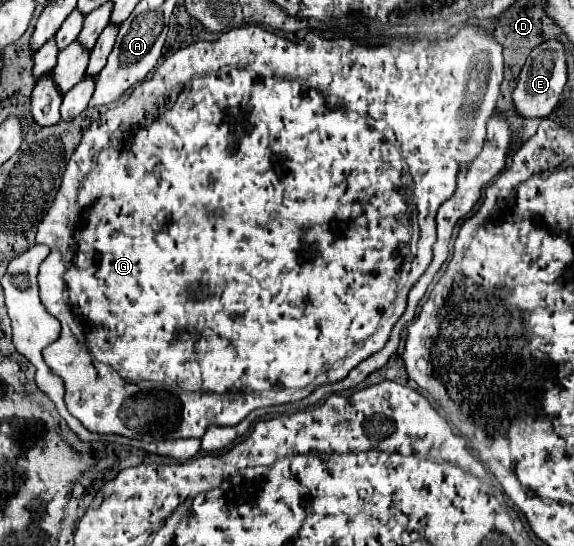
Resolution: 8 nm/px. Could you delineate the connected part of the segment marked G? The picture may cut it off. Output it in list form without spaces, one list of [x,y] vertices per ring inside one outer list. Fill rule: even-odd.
[[[243,26],[243,28],[235,28],[225,32],[219,40],[215,42],[195,42],[191,46],[185,46],[181,50],[177,50],[175,54],[167,56],[163,60],[163,64],[151,74],[151,78],[143,80],[141,84],[137,84],[133,88],[133,92],[125,98],[123,104],[103,112],[91,126],[89,130],[83,134],[81,144],[77,146],[77,150],[73,152],[67,170],[65,170],[65,182],[61,182],[59,192],[53,200],[53,204],[49,206],[47,214],[43,216],[39,230],[37,230],[37,244],[47,244],[51,248],[51,254],[43,260],[41,268],[39,268],[39,294],[41,294],[41,302],[45,306],[45,310],[55,316],[63,330],[61,336],[43,350],[43,358],[47,362],[47,366],[63,378],[65,382],[65,404],[67,410],[91,432],[97,434],[119,434],[119,436],[127,436],[127,438],[137,438],[137,440],[145,440],[145,442],[161,442],[161,440],[175,440],[175,438],[201,438],[205,434],[205,430],[209,428],[209,424],[215,426],[235,426],[239,424],[249,412],[253,412],[255,408],[265,408],[265,406],[275,406],[275,404],[287,404],[287,402],[297,402],[307,398],[315,388],[323,386],[323,384],[333,384],[343,380],[359,362],[363,362],[365,358],[369,358],[371,354],[379,352],[385,342],[389,340],[391,328],[395,326],[395,322],[403,316],[405,312],[405,304],[407,304],[407,292],[411,290],[411,286],[419,280],[419,276],[425,272],[425,268],[431,262],[431,246],[435,242],[435,214],[439,210],[439,206],[449,200],[455,192],[455,184],[457,184],[457,174],[461,170],[461,162],[469,164],[483,146],[485,140],[485,126],[489,122],[489,118],[495,112],[495,104],[499,98],[499,88],[503,82],[503,54],[501,54],[501,46],[487,36],[483,30],[473,28],[473,26],[465,26],[457,36],[453,36],[451,40],[417,40],[417,42],[401,42],[395,40],[387,46],[379,46],[379,48],[365,48],[361,44],[353,44],[351,40],[345,38],[337,38],[337,40],[325,40],[313,32],[309,32],[303,40],[291,42],[283,36],[277,36],[261,26]],[[163,388],[165,392],[169,392],[173,398],[177,400],[163,400]],[[207,410],[215,410],[215,420],[209,422],[205,420],[205,412]]]

